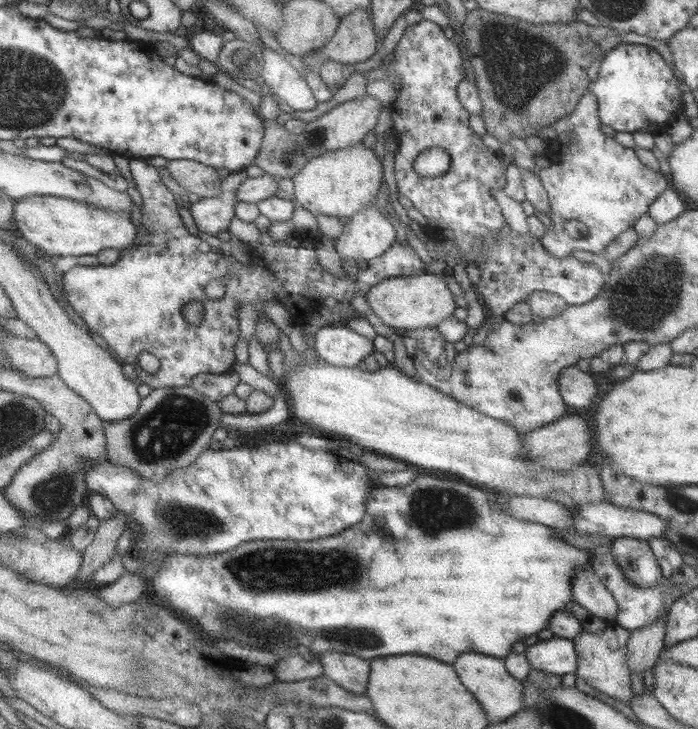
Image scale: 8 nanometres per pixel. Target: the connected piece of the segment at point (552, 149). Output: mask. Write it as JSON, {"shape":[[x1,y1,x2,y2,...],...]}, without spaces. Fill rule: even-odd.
{"shape":[[589,90,582,95,576,110,553,124,557,136,547,140,546,156,550,158,551,163,548,168,540,170,539,178,548,194,548,215,553,227,546,227,547,232,540,239,540,243,552,257,567,258,574,251,583,252,588,257,602,254,624,231,633,228,636,222,648,213,652,202,670,187,669,176,644,165,636,157,633,148,622,146,614,137,602,133,600,125,597,96],[571,220,584,223,588,227,588,233,580,238,573,238,564,228,566,222]]}

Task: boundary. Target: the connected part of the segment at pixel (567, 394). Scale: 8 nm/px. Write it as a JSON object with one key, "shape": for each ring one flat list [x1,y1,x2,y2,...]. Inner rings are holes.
{"shape":[[577,365,567,366,560,371,558,386,564,402,574,408,584,408,598,402,596,382,592,372,584,372]]}

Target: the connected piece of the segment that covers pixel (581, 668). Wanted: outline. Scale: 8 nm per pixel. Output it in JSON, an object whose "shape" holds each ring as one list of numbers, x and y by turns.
{"shape":[[614,623,608,624,601,632,582,631,571,639,578,656,576,674,591,687,627,706,630,706,630,700,635,696,632,692,631,672,626,662,630,633,627,628]]}

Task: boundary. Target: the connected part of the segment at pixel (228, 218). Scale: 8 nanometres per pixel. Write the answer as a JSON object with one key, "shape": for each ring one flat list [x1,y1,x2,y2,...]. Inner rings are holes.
{"shape":[[246,170,230,172,224,182,224,195,220,198,204,197,194,203,190,209,195,217,195,222,201,231,217,235,232,228,232,222,237,218,236,208,240,202,238,190,242,183,250,179]]}

